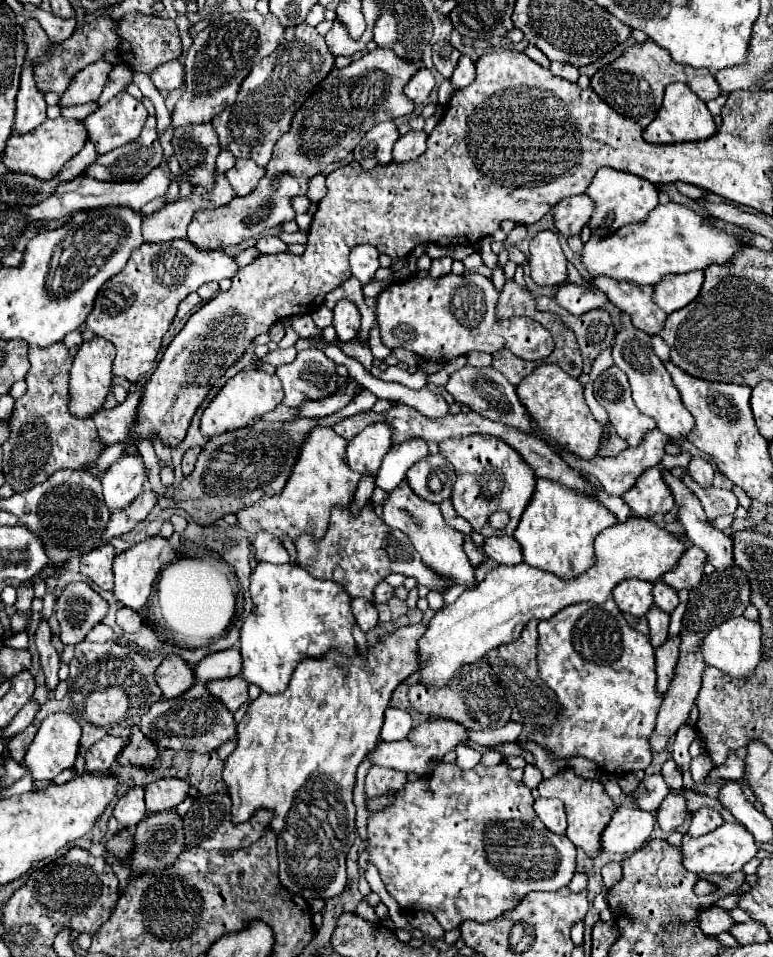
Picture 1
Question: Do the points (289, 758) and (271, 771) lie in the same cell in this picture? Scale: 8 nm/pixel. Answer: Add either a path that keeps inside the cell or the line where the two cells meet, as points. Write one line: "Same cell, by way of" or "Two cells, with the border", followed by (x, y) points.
Same cell, by way of (279, 766)

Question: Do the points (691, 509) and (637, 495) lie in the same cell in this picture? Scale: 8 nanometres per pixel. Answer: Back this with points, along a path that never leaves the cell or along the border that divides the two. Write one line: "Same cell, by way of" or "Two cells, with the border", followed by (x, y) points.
Two cells, with the border (662, 468), (661, 473), (663, 474), (663, 479), (665, 480), (667, 487), (671, 490), (671, 493), (673, 494), (673, 499), (675, 500), (675, 509)

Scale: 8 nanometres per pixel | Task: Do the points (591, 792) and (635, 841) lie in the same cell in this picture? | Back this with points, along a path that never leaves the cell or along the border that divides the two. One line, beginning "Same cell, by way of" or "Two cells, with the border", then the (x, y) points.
Two cells, with the border (599, 780), (602, 783), (602, 788), (618, 805), (617, 812), (613, 815), (611, 822), (606, 826), (601, 837), (604, 851)

